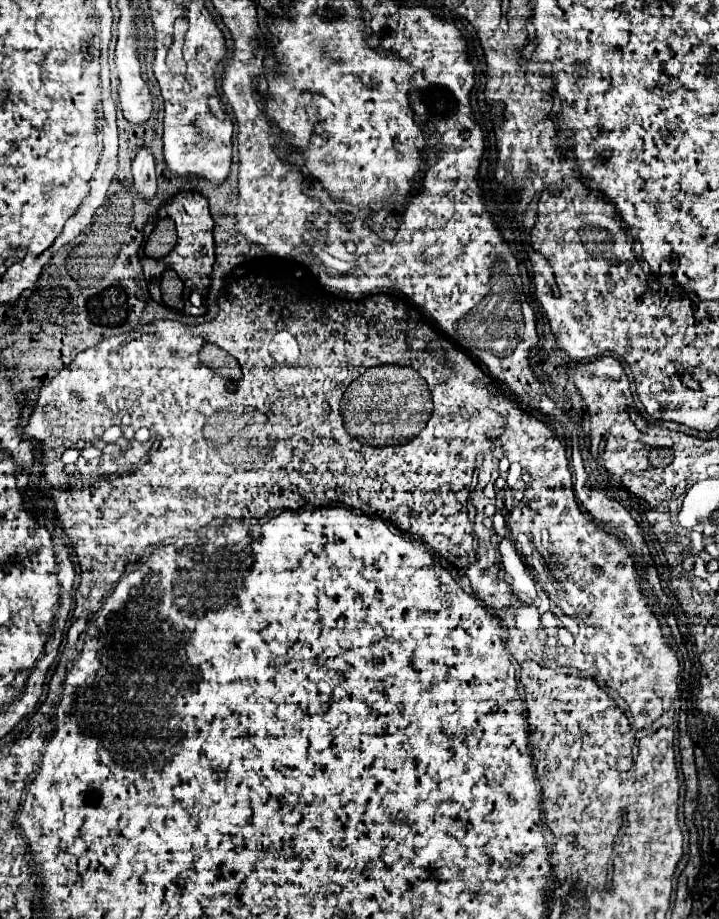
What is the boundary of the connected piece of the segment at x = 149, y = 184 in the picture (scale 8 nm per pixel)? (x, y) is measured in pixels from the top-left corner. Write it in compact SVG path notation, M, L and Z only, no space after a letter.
M148 145L138 147L136 159L132 161L132 175L136 191L140 191L142 197L152 199L156 193L156 161Z

